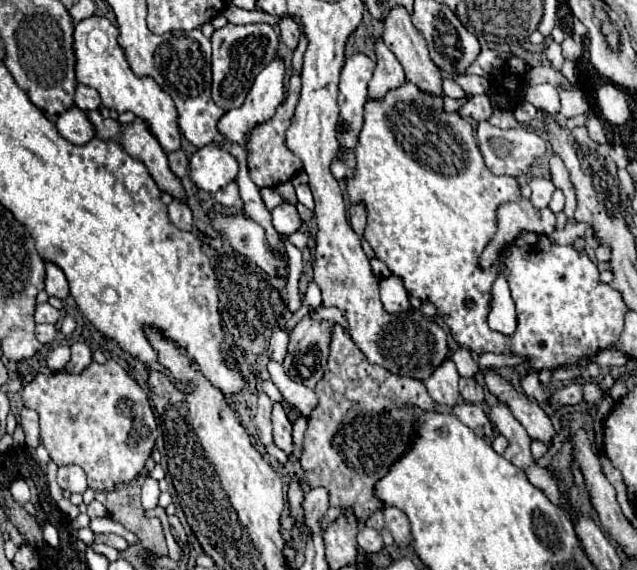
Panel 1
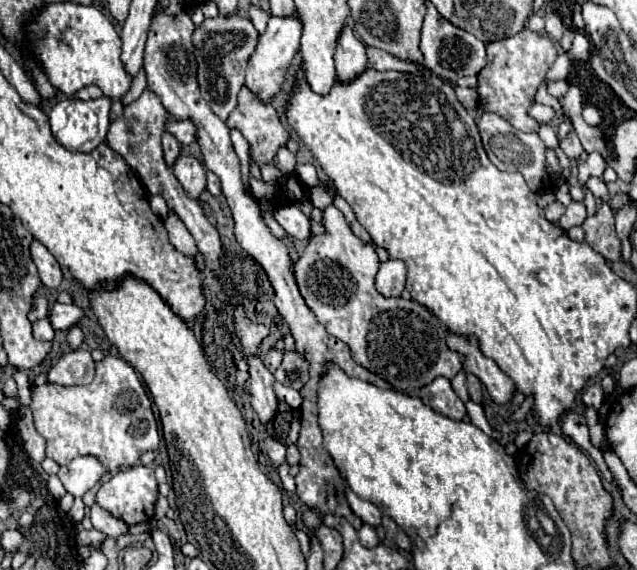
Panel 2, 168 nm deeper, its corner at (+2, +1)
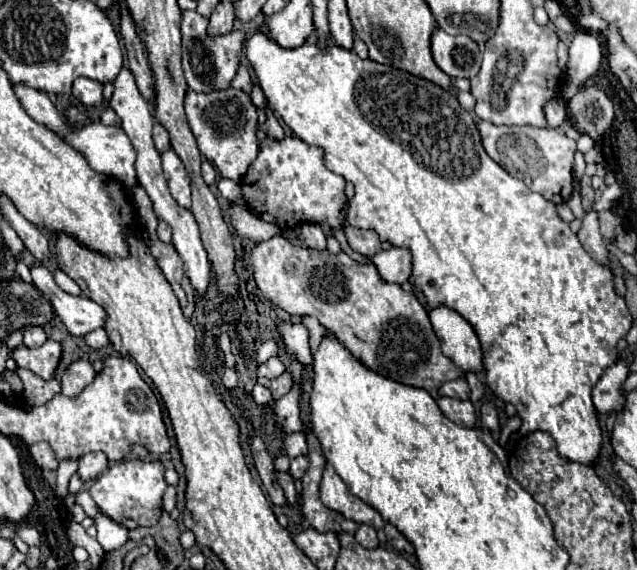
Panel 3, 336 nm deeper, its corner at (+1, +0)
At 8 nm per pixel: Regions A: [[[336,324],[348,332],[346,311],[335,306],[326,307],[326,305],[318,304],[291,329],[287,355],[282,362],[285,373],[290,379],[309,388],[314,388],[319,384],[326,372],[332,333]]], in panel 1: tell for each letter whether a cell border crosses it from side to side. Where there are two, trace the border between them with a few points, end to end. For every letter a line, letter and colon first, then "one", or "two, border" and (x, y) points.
A: one

